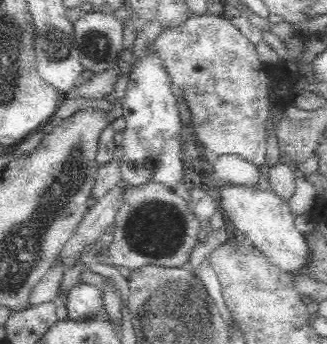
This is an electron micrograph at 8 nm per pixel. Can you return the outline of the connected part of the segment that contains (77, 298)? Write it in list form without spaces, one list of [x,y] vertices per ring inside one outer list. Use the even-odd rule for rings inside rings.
[[[79,283],[67,293],[65,305],[72,322],[92,322],[94,318],[106,315],[103,292],[96,286]]]

